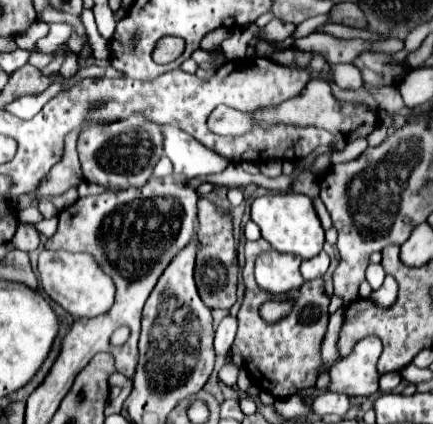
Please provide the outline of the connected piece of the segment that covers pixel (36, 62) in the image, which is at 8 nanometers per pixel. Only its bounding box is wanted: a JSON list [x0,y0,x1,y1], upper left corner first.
[29,53,57,68]

